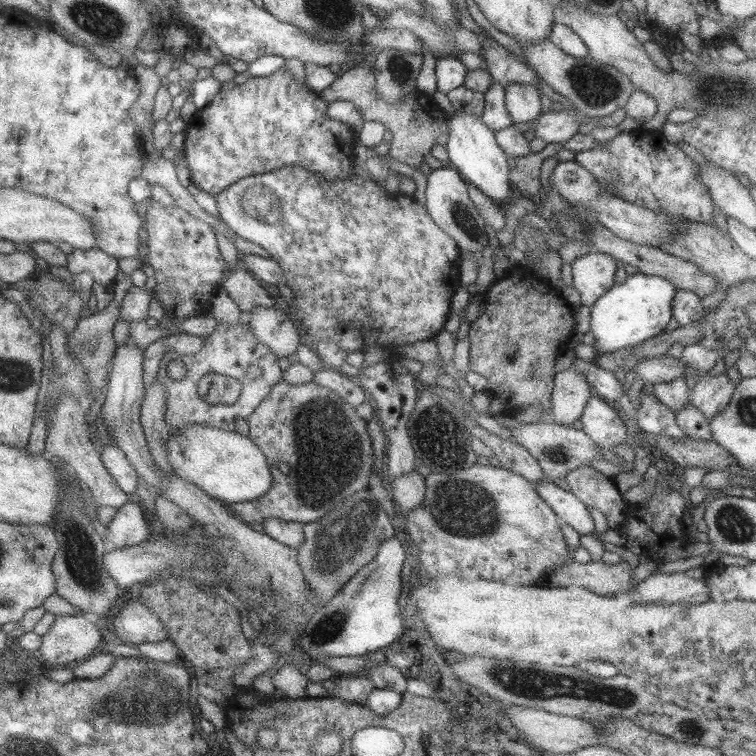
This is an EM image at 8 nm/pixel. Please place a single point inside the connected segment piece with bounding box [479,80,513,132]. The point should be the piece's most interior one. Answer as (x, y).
(494, 115)

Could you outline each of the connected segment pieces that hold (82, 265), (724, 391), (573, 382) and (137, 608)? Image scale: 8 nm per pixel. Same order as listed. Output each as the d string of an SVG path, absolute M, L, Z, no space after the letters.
M71 248L71 252L66 254L66 259L67 262L63 269L71 276L89 271L92 274L93 282L102 285L114 282L114 278L117 276L117 259L101 249Z
M725 372L715 376L700 374L690 382L688 402L709 421L721 408L727 406L735 386Z
M567 369L556 372L551 390L551 410L548 420L560 425L571 425L581 416L587 399L594 394L585 377Z
M131 593L125 606L112 618L113 633L117 641L125 644L161 642L167 640L167 631L134 593Z

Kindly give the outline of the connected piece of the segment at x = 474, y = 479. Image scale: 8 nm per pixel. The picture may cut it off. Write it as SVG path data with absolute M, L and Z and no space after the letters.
M472 464L460 471L429 473L424 478L425 494L421 505L404 513L405 531L418 550L424 573L439 578L499 580L523 582L532 586L549 568L561 567L568 561L567 546L560 521L553 509L537 495L535 484L501 466Z

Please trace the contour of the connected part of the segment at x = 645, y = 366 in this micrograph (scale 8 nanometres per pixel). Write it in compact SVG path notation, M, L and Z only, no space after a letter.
M665 354L637 361L632 371L643 382L651 382L654 385L673 380L681 375L685 376L686 366L689 364Z

